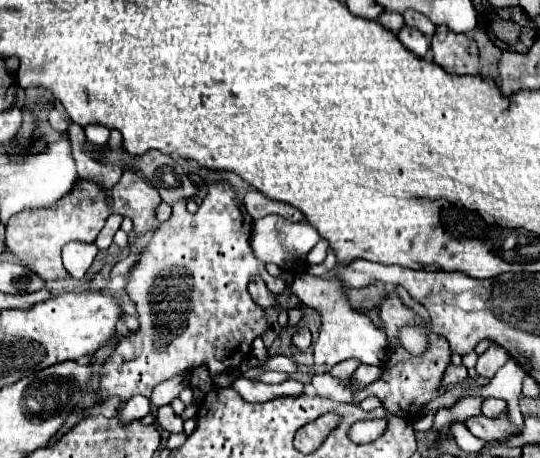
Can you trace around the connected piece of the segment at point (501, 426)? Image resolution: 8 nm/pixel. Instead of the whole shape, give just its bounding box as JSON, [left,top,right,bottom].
[464,414,516,442]

